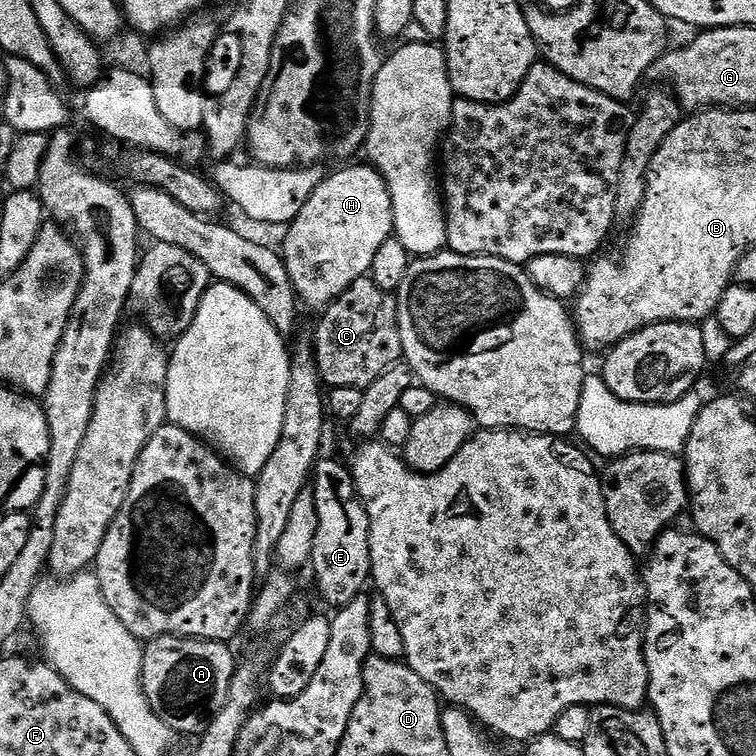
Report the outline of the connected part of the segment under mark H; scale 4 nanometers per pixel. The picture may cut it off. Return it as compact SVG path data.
M349 163L340 166L336 173L325 175L324 180L310 194L310 198L302 206L298 218L287 225L284 236L282 255L284 265L290 274L290 282L294 286L301 305L309 304L312 308L323 310L332 301L340 297L354 282L365 279L372 271L374 254L382 247L382 242L393 239L394 214L392 213L392 199L388 193L388 183L383 174L371 163Z

